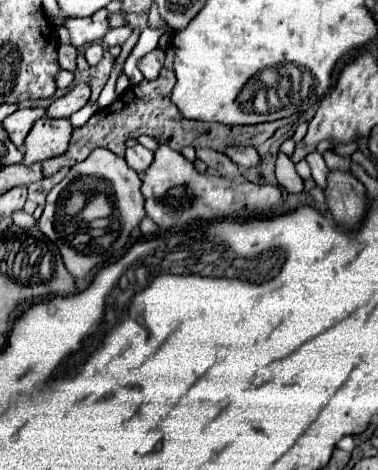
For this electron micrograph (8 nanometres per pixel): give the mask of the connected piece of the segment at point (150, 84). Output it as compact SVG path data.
M162 69L160 75L154 81L144 79L140 85L126 89L112 105L108 105L108 107L100 109L96 115L92 115L86 125L74 129L70 147L68 147L68 151L64 155L46 159L42 163L44 177L54 175L62 167L72 167L72 165L80 163L96 147L110 149L112 153L122 157L124 151L126 151L126 145L124 145L126 139L136 139L140 135L148 135L148 137L156 139L158 143L164 143L168 147L176 149L176 151L180 151L186 145L190 145L194 149L210 147L214 151L224 151L226 147L234 147L234 145L252 145L252 147L256 147L256 145L264 143L278 127L284 125L284 121L272 121L272 123L260 123L260 125L228 127L228 125L220 125L220 123L184 119L180 115L178 107L170 101L170 91L174 89L174 83L176 83L174 73L170 69Z

